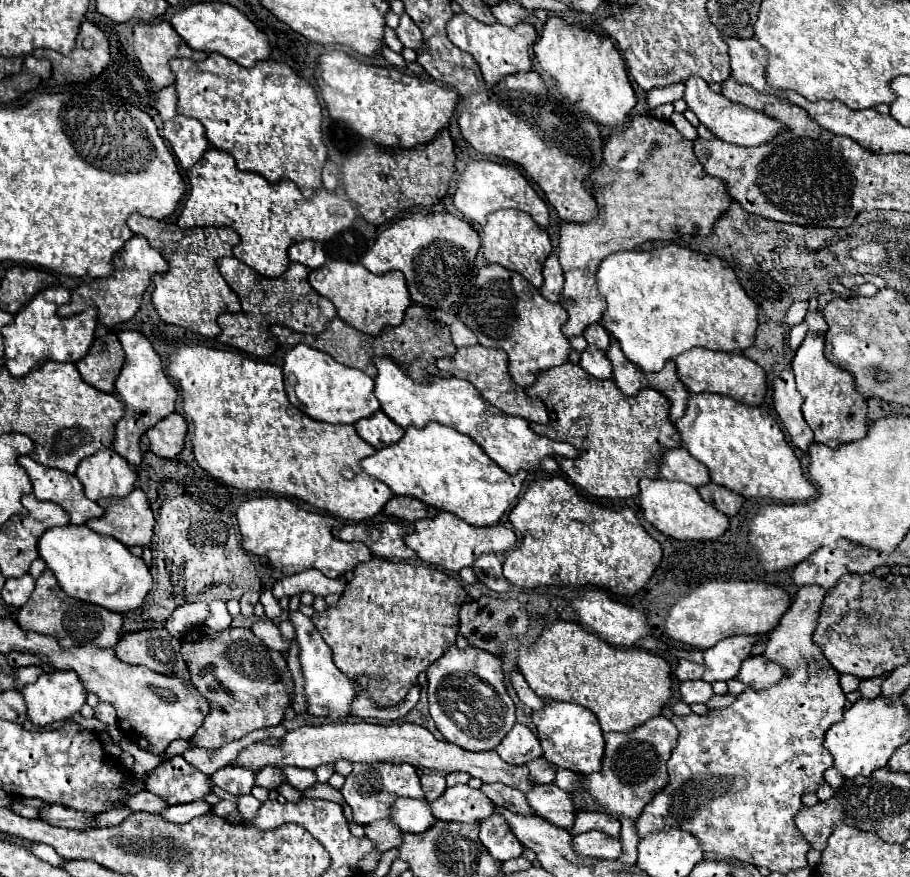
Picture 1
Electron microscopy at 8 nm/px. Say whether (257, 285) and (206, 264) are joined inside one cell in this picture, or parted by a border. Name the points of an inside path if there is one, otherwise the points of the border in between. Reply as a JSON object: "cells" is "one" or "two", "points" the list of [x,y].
{"cells":"two","points":[[241,308],[238,295],[228,286],[226,280],[222,278],[217,265],[217,261],[220,258],[232,257],[234,255]]}

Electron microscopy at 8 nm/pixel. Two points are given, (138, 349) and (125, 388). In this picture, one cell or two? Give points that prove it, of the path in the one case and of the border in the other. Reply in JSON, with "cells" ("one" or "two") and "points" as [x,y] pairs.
{"cells":"one","points":[[138,379]]}

